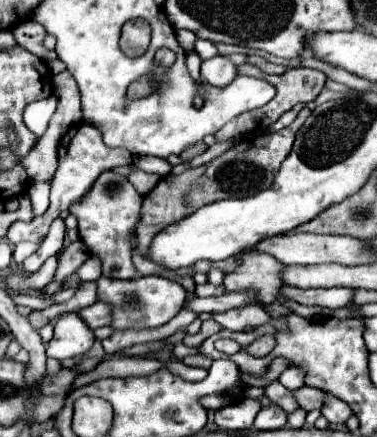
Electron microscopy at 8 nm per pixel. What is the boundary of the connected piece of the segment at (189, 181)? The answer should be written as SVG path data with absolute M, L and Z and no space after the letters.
M305 106L297 114L297 118L291 126L287 126L275 134L261 134L253 140L239 142L233 148L229 148L225 154L221 154L219 158L211 160L205 166L185 168L181 174L167 174L165 178L161 178L159 184L143 198L143 210L141 210L143 218L137 226L137 250L139 250L139 254L143 258L147 258L151 238L155 238L155 234L159 234L159 230L165 230L167 226L187 218L197 208L211 204L215 200L247 198L247 196L253 196L261 190L269 188L281 162L291 152L297 130L303 126L303 122L307 120L309 114L311 114L311 110Z

